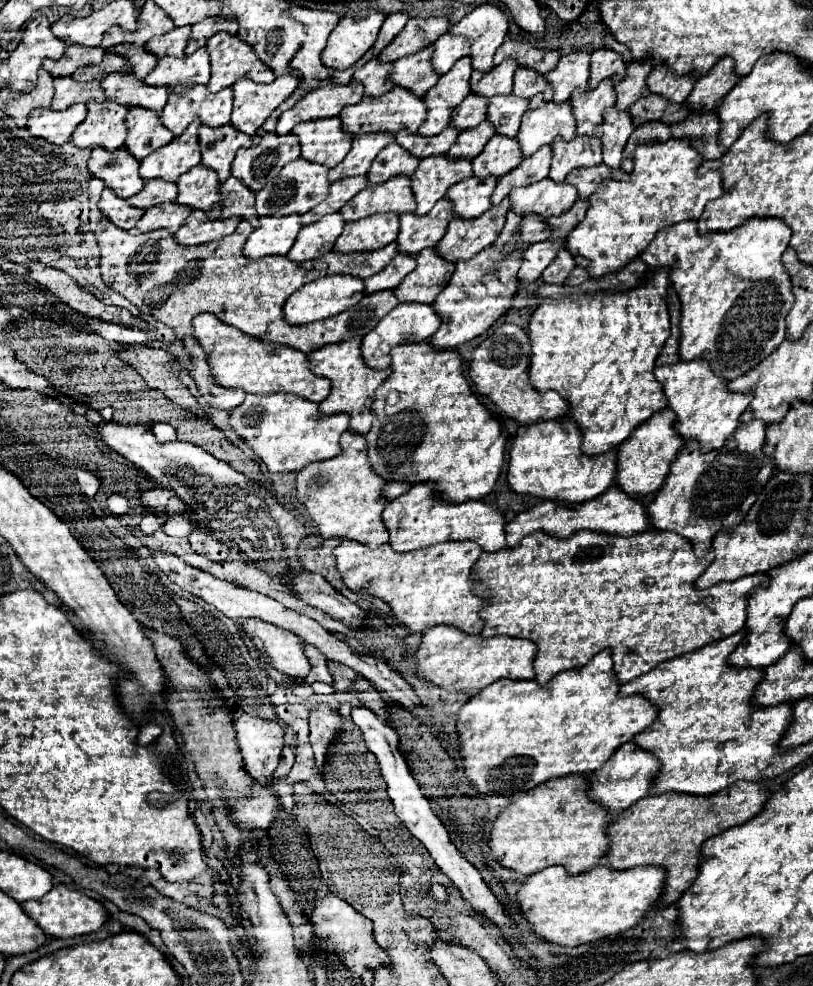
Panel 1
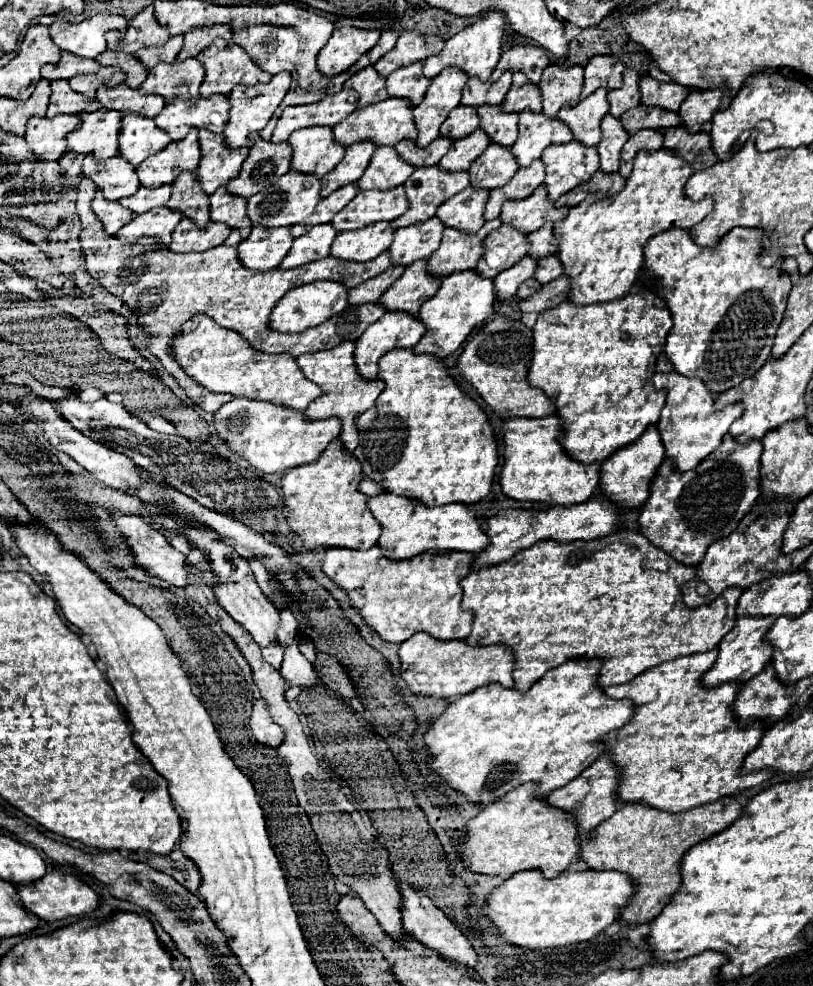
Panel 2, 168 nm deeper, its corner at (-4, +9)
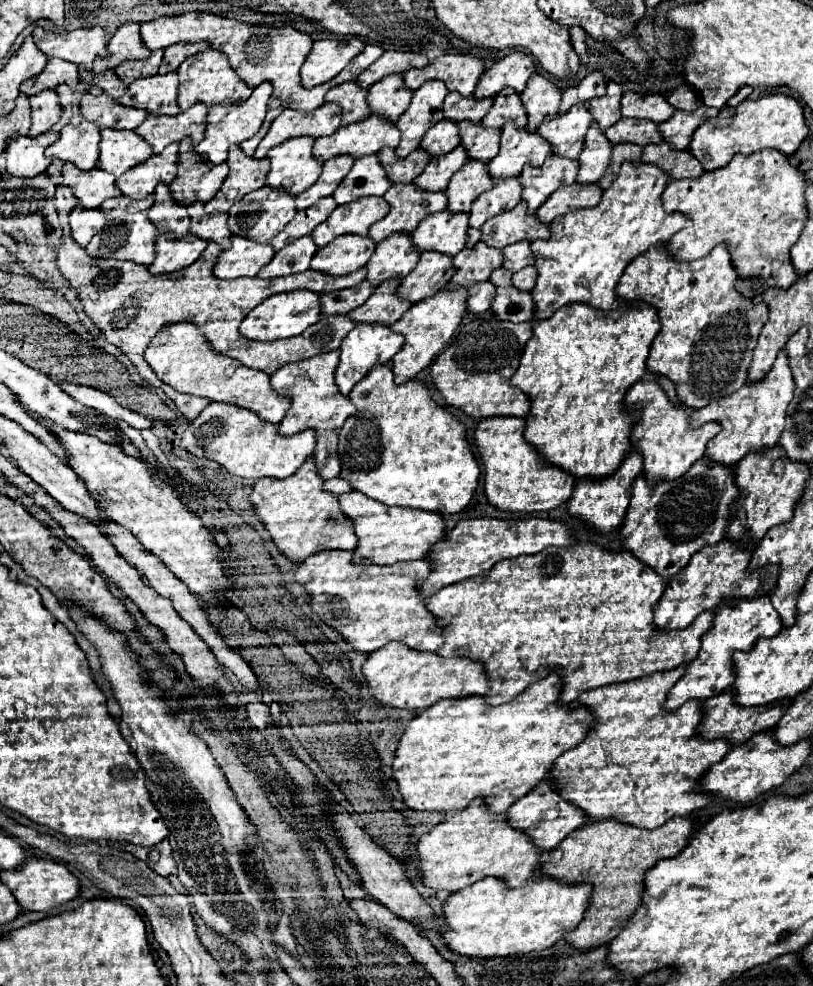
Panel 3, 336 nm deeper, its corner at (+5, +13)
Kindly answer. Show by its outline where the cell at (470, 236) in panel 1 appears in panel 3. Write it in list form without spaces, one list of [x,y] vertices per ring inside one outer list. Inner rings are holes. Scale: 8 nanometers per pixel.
[[[421,255],[419,263],[399,283],[397,295],[409,303],[419,303],[441,291],[451,279],[451,259],[447,255]]]

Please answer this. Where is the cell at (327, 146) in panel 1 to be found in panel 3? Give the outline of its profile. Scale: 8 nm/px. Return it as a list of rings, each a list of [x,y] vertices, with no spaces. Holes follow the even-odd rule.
[[[289,139],[267,153],[269,173],[267,187],[285,189],[289,195],[299,195],[309,189],[321,175],[323,163],[311,155],[313,139]]]

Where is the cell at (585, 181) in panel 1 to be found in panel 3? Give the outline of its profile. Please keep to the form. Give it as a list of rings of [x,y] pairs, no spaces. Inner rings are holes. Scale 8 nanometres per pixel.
[[[577,183],[561,187],[559,191],[555,191],[539,209],[537,209],[537,219],[541,223],[551,223],[555,217],[565,215],[573,209],[587,209],[587,207],[595,207],[601,199],[603,189],[599,185],[587,185],[587,187],[579,187]]]

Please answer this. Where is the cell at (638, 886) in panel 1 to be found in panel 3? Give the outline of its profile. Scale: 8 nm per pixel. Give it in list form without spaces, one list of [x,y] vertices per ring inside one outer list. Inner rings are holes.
[[[487,877],[447,897],[443,905],[445,923],[437,929],[437,933],[449,951],[473,959],[543,951],[579,925],[591,899],[591,891],[593,887],[589,883],[563,885],[547,877],[531,879],[517,889],[507,889],[503,881]]]

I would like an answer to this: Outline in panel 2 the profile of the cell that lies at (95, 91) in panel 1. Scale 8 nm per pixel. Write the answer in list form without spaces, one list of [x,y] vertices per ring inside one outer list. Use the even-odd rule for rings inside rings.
[[[66,79],[52,81],[52,95],[46,117],[54,117],[58,113],[80,113],[80,111],[94,111],[98,109],[96,99],[88,99],[86,95],[74,91]]]

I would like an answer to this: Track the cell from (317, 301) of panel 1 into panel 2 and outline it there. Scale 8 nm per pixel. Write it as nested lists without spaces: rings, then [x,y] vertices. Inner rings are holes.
[[[316,281],[308,285],[300,285],[290,289],[274,307],[270,315],[270,327],[282,333],[300,333],[308,327],[324,323],[332,315],[344,311],[348,307],[348,287],[338,281]]]

